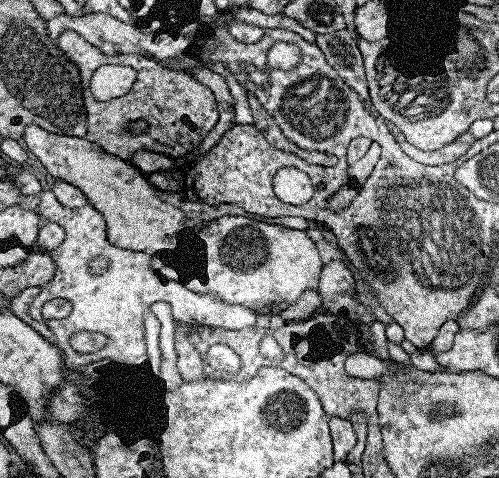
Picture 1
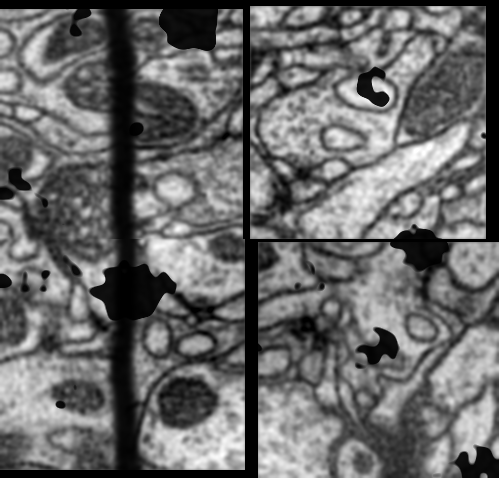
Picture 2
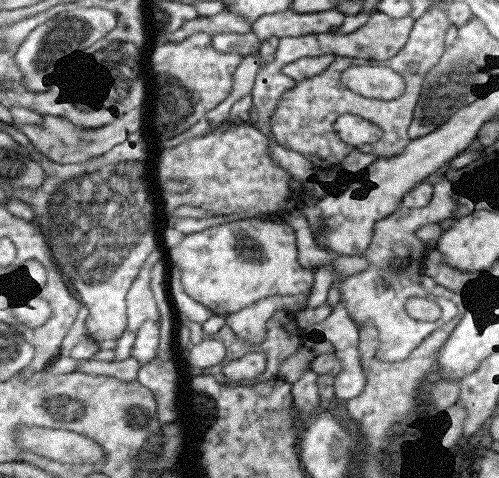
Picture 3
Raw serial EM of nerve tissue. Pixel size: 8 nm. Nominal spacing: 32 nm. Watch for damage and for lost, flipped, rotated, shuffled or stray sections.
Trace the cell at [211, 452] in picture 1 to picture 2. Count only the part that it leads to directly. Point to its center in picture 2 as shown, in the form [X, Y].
[202, 424]

